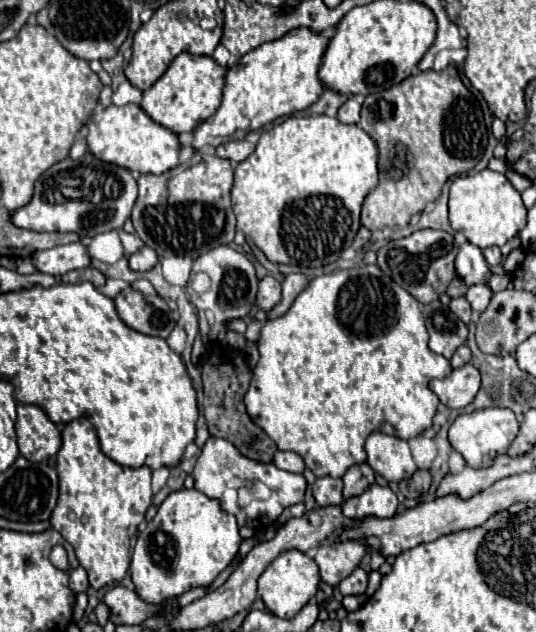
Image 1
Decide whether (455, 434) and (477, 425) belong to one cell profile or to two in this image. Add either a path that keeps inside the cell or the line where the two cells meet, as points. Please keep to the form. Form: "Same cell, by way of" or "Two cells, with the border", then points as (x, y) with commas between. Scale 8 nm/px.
Same cell, by way of (466, 428)

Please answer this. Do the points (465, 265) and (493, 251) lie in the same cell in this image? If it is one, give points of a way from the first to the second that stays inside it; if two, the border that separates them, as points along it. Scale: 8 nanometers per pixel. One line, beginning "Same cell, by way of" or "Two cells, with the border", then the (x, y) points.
Two cells, with the border (482, 249), (482, 254), (484, 255), (484, 258), (486, 259), (488, 266), (493, 269)

